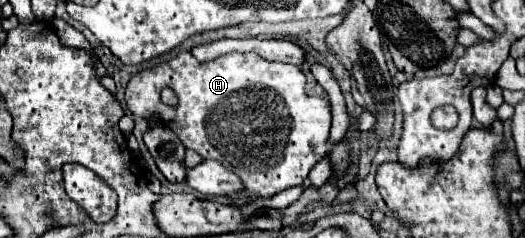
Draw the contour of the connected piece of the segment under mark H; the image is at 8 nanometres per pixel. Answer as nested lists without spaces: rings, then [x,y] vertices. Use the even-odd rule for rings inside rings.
[[[181,51],[171,61],[153,65],[131,77],[125,99],[133,115],[141,119],[157,117],[159,123],[181,137],[187,149],[197,151],[203,159],[221,161],[229,171],[243,179],[243,193],[273,197],[279,191],[301,185],[309,171],[329,153],[331,103],[323,97],[307,97],[305,89],[297,89],[289,79],[297,79],[289,63],[275,63],[257,53],[227,53],[213,61],[197,61],[191,51]],[[171,87],[177,97],[177,107],[161,105],[161,91]]]

